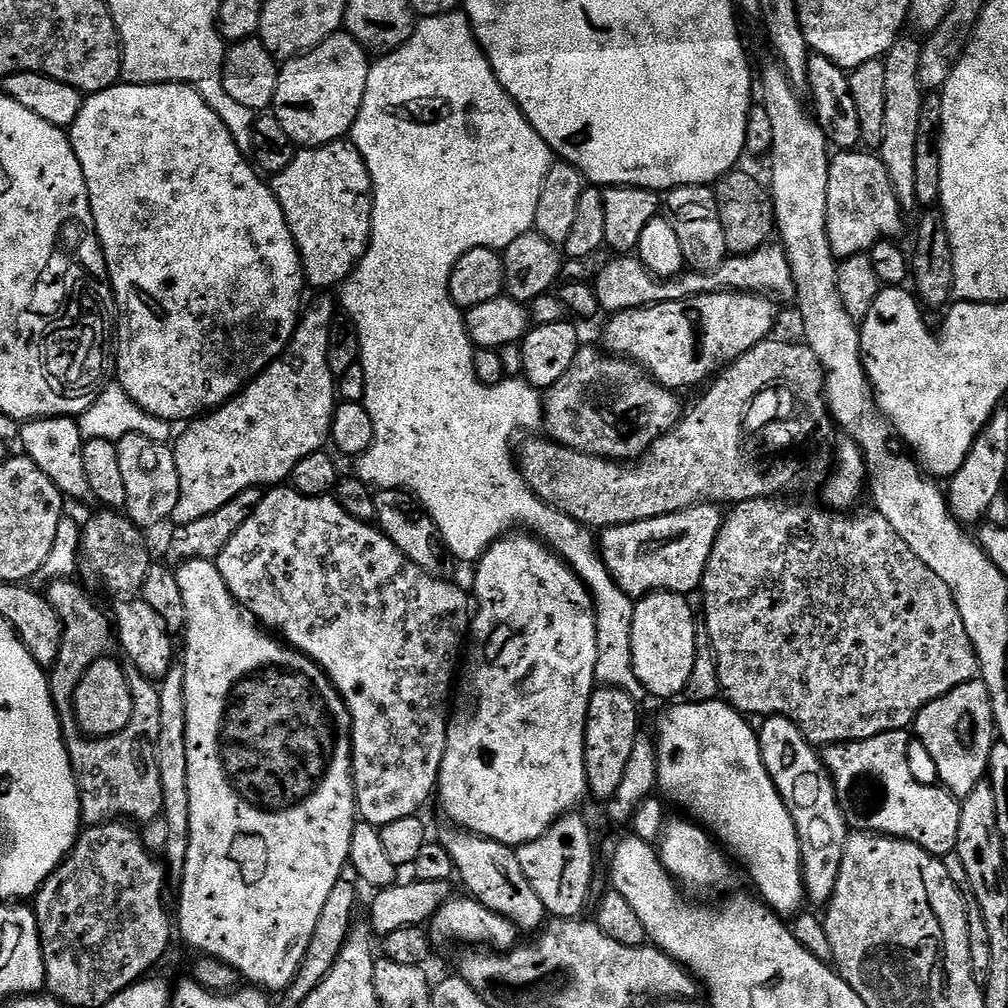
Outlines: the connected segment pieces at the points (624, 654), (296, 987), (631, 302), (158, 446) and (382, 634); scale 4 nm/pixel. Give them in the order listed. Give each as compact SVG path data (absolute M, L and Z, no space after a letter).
M463 11L447 12L441 16L425 16L415 25L412 37L400 48L381 55L380 60L368 69L368 81L366 82L366 94L362 98L362 106L358 110L358 118L354 122L350 133L351 143L360 151L360 157L366 162L368 173L372 179L372 237L368 239L368 249L364 257L360 259L351 276L344 281L339 303L342 305L343 315L351 320L360 339L360 358L358 363L366 374L366 390L364 391L363 406L370 414L370 422L374 422L374 442L372 449L364 453L355 461L355 475L365 484L376 490L403 490L411 494L418 501L419 507L440 527L441 541L449 552L453 553L457 561L479 561L484 551L488 549L505 532L511 530L527 530L535 534L543 543L547 544L560 559L565 560L571 566L573 572L584 581L585 589L590 597L591 607L596 613L597 634L597 666L596 679L603 687L617 688L630 698L640 702L645 699L646 693L642 682L638 682L638 674L634 674L634 658L632 657L632 623L634 622L634 610L636 605L633 597L628 596L614 582L606 562L600 557L598 540L593 529L585 528L574 518L570 518L562 510L550 506L542 498L538 498L524 483L524 475L518 467L517 457L514 455L512 439L523 428L540 428L544 418L544 406L542 396L523 378L505 378L500 384L483 384L478 382L474 374L472 354L474 345L468 336L466 316L452 301L450 286L450 274L462 258L475 248L494 248L503 250L514 242L514 238L522 238L522 234L533 231L538 214L538 198L542 198L542 182L546 182L546 174L554 163L552 147L536 133L534 126L522 114L522 110L512 101L510 94L498 82L486 54L480 49L480 43L476 41L472 33L472 23L468 21Z
M351 866L342 870L338 874L338 882L334 882L326 902L322 906L322 914L318 918L318 926L314 926L314 938L310 938L310 946L306 946L306 954L296 971L296 977L292 979L292 984L286 989L286 997L292 1003L292 1006L300 1005L309 994L314 991L326 978L345 940L350 935L352 924L352 911L356 908L356 887L361 887L361 880L356 869Z
M779 242L763 244L745 256L729 255L713 272L685 270L679 276L661 278L651 272L635 255L620 254L608 265L601 267L594 277L596 297L605 313L615 314L661 304L671 300L684 300L687 296L701 296L711 292L758 292L777 301L791 301L796 294L792 267Z
M130 434L115 441L122 479L126 485L126 502L123 511L129 520L141 530L149 530L155 524L171 521L174 506L178 506L180 479L176 454L160 440L151 440L142 434Z
M276 486L265 491L262 502L258 502L254 514L250 514L250 518L246 518L246 522L238 526L238 534L234 534L230 542L226 542L222 554L216 557L214 563L239 607L253 621L259 622L265 629L282 638L283 643L295 648L303 656L311 658L328 675L328 679L344 700L350 721L352 784L356 788L359 819L375 826L383 826L390 822L398 822L398 818L417 815L421 811L419 808L431 796L433 799L440 783L440 767L448 733L450 693L453 691L454 677L458 672L456 655L459 652L461 655L470 632L469 593L467 596L458 585L451 584L453 582L451 579L434 577L414 562L410 562L410 558L406 558L402 550L398 550L398 546L394 546L394 542L390 542L390 538L384 535L379 527L354 518L331 495L304 496L301 492L295 492L291 486Z

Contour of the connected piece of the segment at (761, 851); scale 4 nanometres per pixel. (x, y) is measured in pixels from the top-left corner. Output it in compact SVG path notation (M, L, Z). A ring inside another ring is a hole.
M717 698L710 702L702 702L701 704L689 704L680 702L677 708L672 708L669 712L664 712L660 716L660 721L656 724L656 732L654 731L654 743L656 746L656 762L658 764L658 774L656 782L659 791L665 792L674 803L680 808L685 808L687 815L691 817L695 823L703 826L733 857L744 863L744 868L748 871L748 876L752 879L752 884L757 888L759 895L765 904L781 918L792 918L797 915L805 907L806 893L804 890L804 863L800 857L800 839L796 833L796 823L790 813L788 807L782 802L782 798L778 794L778 790L774 786L774 782L770 778L770 774L766 770L766 766L762 762L762 754L760 753L760 737L755 727L751 728L749 721L745 719L741 713L737 712L731 704L723 699Z

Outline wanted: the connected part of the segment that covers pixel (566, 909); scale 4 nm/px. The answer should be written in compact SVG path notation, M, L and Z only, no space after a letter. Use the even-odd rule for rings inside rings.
M565 814L556 820L534 842L516 848L518 866L526 874L526 882L534 886L534 894L542 898L545 913L552 918L576 918L588 904L592 892L592 871L596 860L592 857L592 832L577 814Z

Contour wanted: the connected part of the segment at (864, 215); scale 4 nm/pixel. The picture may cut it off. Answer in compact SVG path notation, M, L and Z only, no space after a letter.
M840 150L828 161L826 226L832 255L837 258L867 253L880 241L896 238L904 228L900 203L879 155L860 151Z

